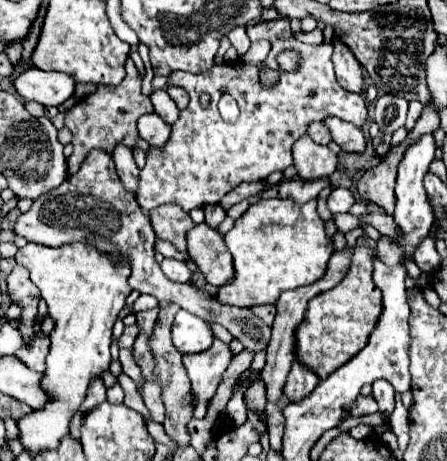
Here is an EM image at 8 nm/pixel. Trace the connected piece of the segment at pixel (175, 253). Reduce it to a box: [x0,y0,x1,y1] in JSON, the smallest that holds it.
[156,241,188,261]

